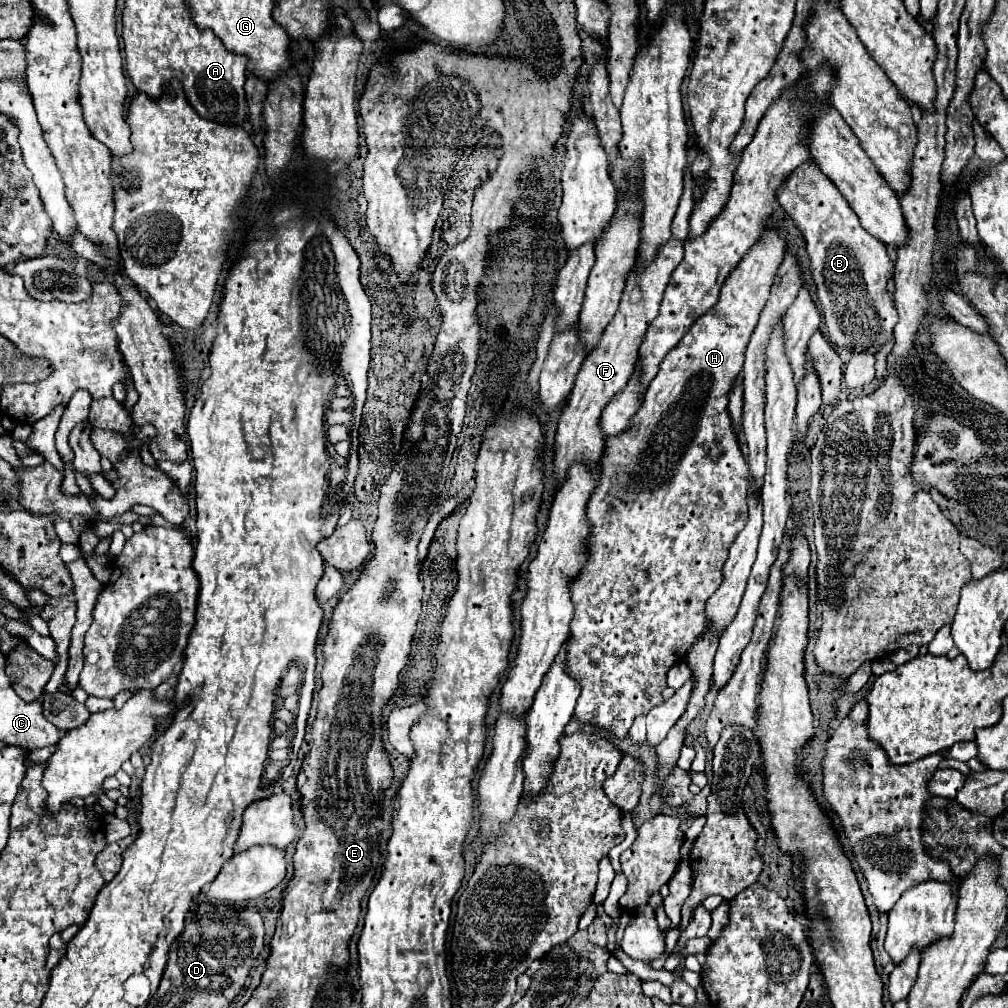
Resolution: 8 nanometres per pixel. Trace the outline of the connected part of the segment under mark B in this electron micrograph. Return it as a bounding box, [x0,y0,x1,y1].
[776,161,898,351]

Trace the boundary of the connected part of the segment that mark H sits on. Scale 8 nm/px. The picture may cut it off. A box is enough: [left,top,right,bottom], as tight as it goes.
[566,227,786,737]

